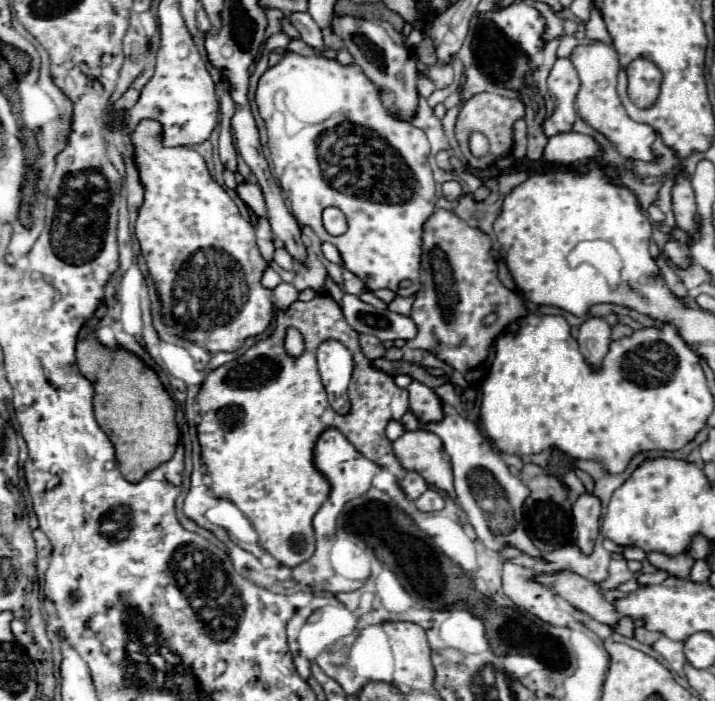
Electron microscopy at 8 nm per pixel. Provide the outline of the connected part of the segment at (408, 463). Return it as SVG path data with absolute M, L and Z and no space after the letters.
M422 428L404 432L394 442L394 452L406 470L420 472L432 488L444 490L454 498L452 464L436 434Z

